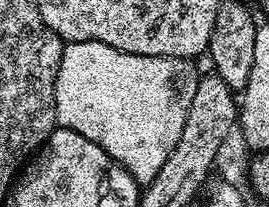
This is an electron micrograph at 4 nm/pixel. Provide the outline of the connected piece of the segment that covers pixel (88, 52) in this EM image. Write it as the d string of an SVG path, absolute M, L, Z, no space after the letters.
M104 42L67 43L62 49L60 70L56 74L56 114L58 115L58 124L68 130L76 130L76 134L84 134L84 138L96 142L96 146L104 149L117 164L124 166L124 170L128 170L128 174L132 174L132 178L138 185L148 185L152 182L152 178L156 178L156 174L160 174L160 166L164 166L164 162L168 162L168 154L172 154L176 142L180 142L180 130L184 130L186 111L192 102L192 94L196 94L196 86L198 85L199 73L194 72L194 68L190 64L193 63L189 59L173 60L170 56L128 54L124 50L104 46Z

